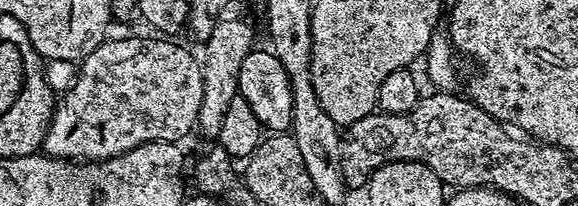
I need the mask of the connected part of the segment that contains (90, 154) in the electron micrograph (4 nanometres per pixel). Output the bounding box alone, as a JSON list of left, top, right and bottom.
[42,36,203,162]

